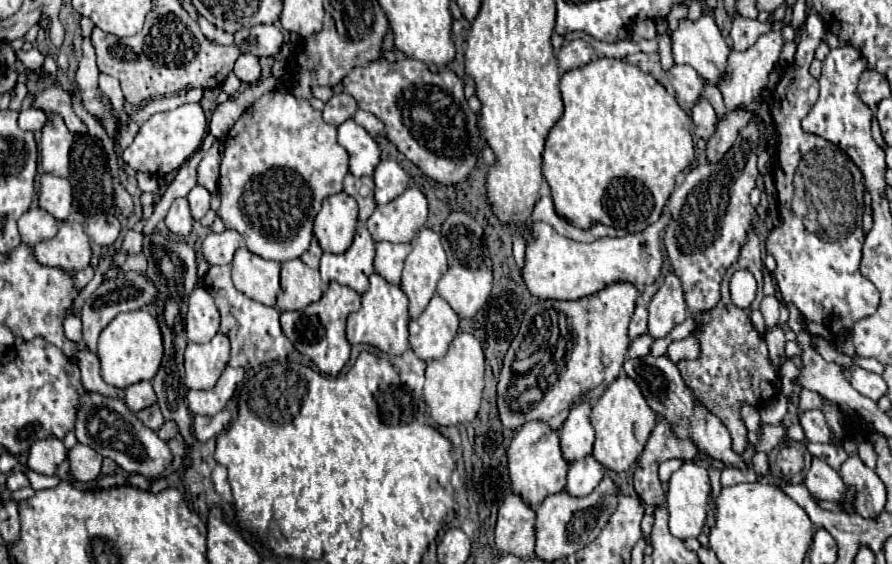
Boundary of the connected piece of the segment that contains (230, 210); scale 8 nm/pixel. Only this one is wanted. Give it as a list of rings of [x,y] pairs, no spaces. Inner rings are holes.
[[[272,90],[264,96],[260,96],[240,118],[238,122],[232,126],[232,130],[228,132],[226,140],[224,140],[224,158],[222,158],[222,164],[220,164],[220,180],[218,180],[218,192],[220,192],[220,216],[226,224],[226,228],[232,228],[236,230],[244,242],[246,242],[246,248],[266,260],[274,260],[274,262],[286,262],[286,260],[294,260],[294,258],[300,258],[308,246],[310,246],[310,240],[312,240],[312,222],[316,218],[316,214],[320,212],[320,206],[322,206],[322,200],[332,196],[332,194],[338,194],[342,192],[342,180],[344,176],[348,174],[348,152],[336,142],[336,126],[332,124],[326,124],[322,120],[322,114],[318,110],[314,110],[310,106],[308,100],[304,98],[296,98],[294,94],[290,92],[280,92],[280,90]]]

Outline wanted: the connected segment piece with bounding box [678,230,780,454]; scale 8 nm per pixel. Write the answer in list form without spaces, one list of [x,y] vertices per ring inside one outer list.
[[[754,230],[748,234],[746,246],[742,246],[740,260],[728,270],[724,282],[722,282],[722,300],[710,314],[702,314],[702,318],[696,318],[700,328],[696,330],[700,336],[702,354],[698,360],[682,360],[678,362],[678,370],[686,382],[686,386],[694,392],[694,396],[708,408],[718,414],[722,424],[730,430],[734,450],[740,454],[746,450],[748,438],[746,438],[746,426],[740,416],[740,404],[748,402],[752,406],[760,406],[768,400],[772,400],[780,392],[780,376],[778,366],[774,366],[768,358],[768,348],[764,342],[764,336],[758,334],[750,324],[750,310],[748,308],[736,308],[730,298],[730,276],[736,270],[750,270],[758,282],[758,292],[754,302],[748,306],[750,310],[756,310],[760,306],[760,300],[764,298],[762,292],[762,256],[760,256],[760,240]]]

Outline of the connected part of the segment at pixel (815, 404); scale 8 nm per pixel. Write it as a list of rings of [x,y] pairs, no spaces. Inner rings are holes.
[[[802,388],[798,394],[798,408],[800,410],[812,410],[812,408],[822,408],[822,396],[818,392]]]

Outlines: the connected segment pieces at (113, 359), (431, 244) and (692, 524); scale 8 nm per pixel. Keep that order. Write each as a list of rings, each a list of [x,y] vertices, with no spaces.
[[[146,310],[118,314],[100,334],[98,342],[100,374],[104,382],[114,388],[128,388],[136,382],[152,380],[154,374],[158,372],[162,356],[164,356],[164,346],[158,320]]]
[[[422,228],[418,238],[412,244],[412,252],[408,254],[406,262],[404,262],[404,270],[402,270],[402,292],[408,296],[410,300],[410,318],[418,318],[422,314],[422,310],[428,306],[430,298],[436,294],[436,284],[442,278],[442,274],[448,270],[446,266],[446,252],[442,248],[440,242],[440,234],[430,230],[430,228]]]
[[[684,462],[668,480],[668,494],[666,494],[666,506],[670,510],[670,532],[676,538],[698,538],[708,512],[708,500],[710,500],[712,488],[708,480],[708,470],[698,462]]]

